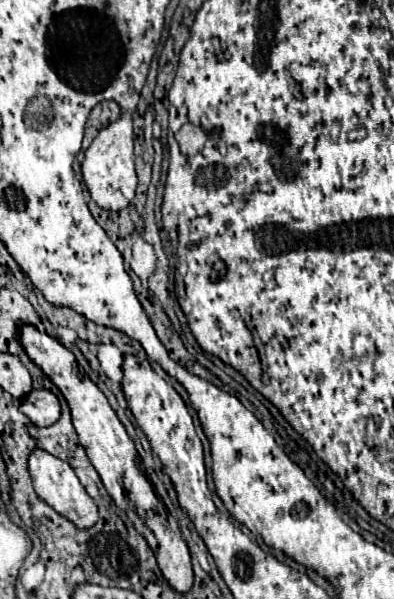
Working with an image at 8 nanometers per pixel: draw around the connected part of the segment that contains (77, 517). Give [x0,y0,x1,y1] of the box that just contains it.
[28,449,98,529]

